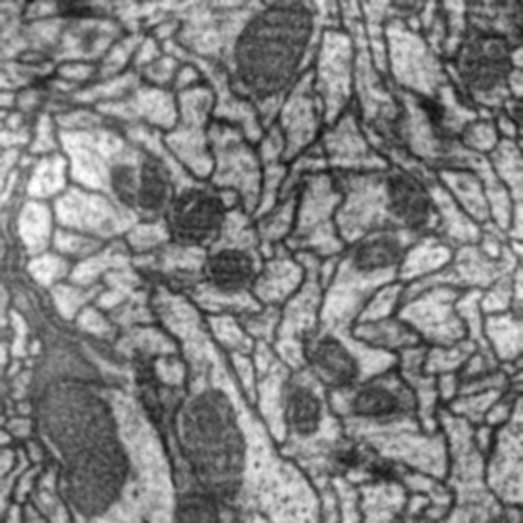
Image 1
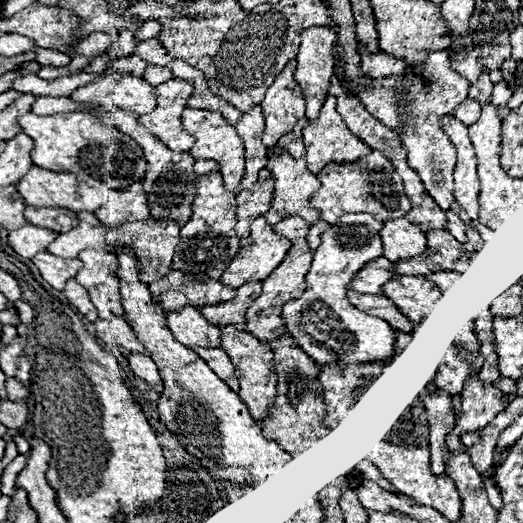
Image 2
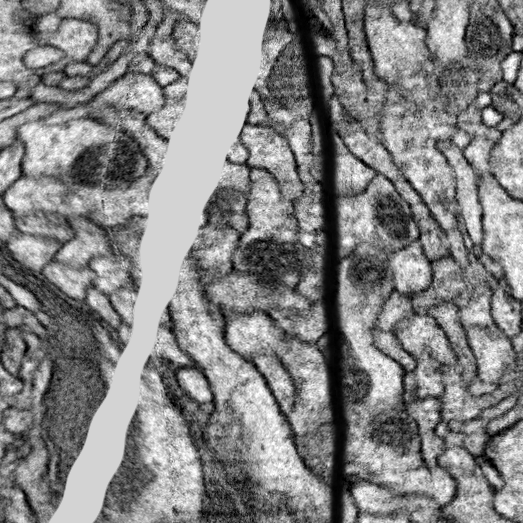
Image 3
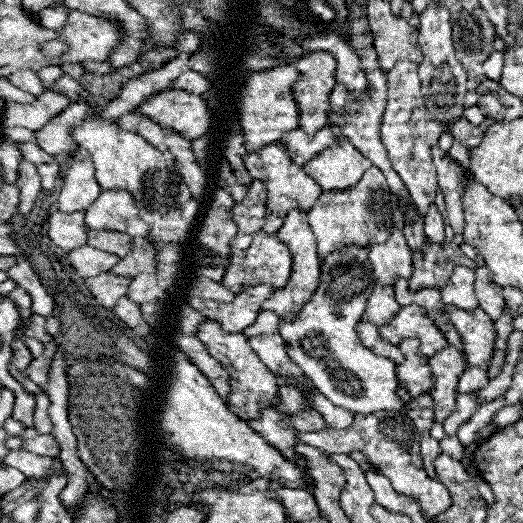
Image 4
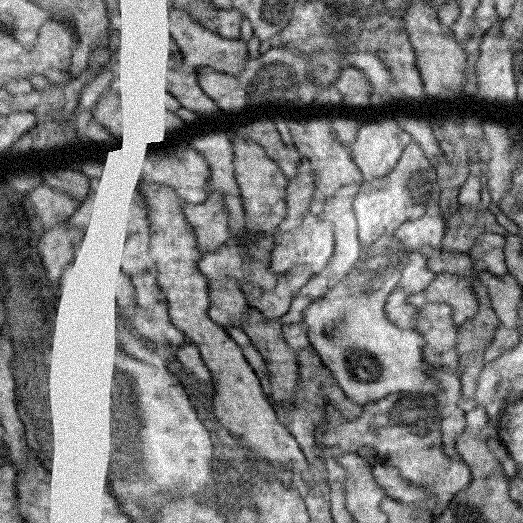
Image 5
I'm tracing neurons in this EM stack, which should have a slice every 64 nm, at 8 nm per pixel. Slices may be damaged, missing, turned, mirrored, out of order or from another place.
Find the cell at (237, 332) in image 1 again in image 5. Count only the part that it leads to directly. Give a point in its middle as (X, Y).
(227, 303)

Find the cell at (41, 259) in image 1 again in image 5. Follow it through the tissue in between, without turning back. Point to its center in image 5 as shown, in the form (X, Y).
(51, 206)

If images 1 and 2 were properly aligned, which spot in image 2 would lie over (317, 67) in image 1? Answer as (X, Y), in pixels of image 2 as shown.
(297, 63)

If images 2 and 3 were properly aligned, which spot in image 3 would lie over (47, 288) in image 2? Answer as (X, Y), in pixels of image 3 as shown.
(68, 301)

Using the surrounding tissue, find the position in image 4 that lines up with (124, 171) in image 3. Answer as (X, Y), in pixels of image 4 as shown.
(174, 202)

